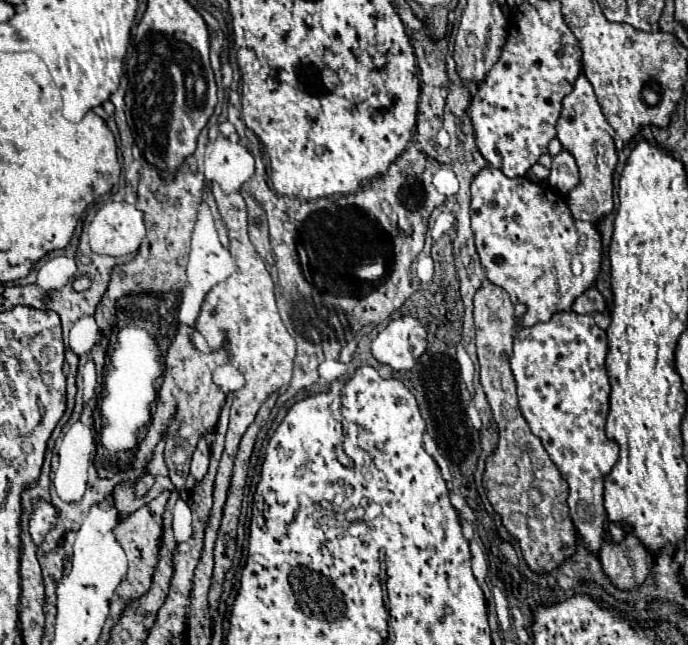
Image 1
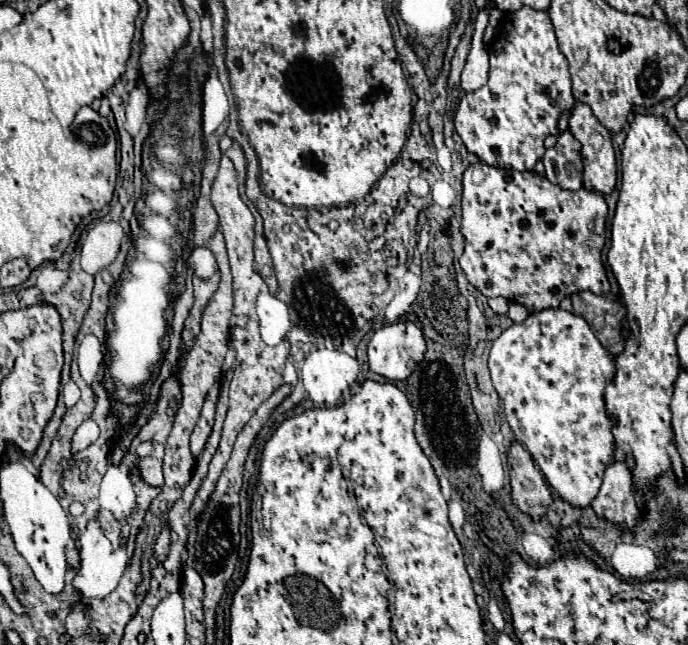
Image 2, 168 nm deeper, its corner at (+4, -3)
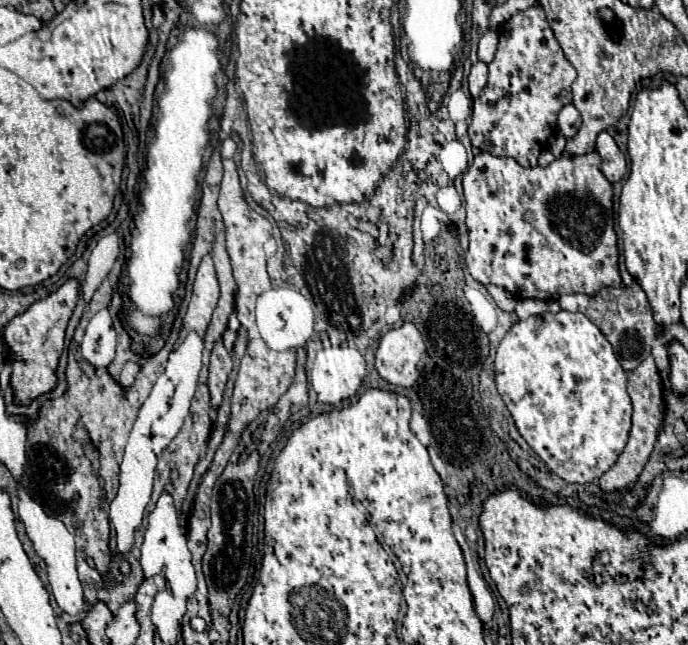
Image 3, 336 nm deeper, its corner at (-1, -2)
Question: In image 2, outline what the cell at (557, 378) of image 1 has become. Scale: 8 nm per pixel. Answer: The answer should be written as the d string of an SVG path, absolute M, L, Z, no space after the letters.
M555 308L531 314L525 322L503 330L491 348L489 370L493 386L503 398L505 418L515 438L527 446L533 460L543 470L549 486L573 508L591 506L615 450L615 440L611 434L611 426L615 422L605 414L603 400L603 390L615 372L613 356L601 346L581 316Z

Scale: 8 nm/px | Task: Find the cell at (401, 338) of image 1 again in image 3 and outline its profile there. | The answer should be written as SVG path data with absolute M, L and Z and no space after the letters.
M412 323L390 329L376 349L376 371L384 381L412 387L420 375L422 361L429 360L426 343Z

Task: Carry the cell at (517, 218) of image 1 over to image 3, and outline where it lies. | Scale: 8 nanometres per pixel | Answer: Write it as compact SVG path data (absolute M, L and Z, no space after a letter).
M598 151L558 157L548 167L522 167L514 159L478 153L462 177L470 245L466 267L482 285L498 285L518 299L556 301L564 293L594 295L600 287L620 287L618 237L614 231L612 183L600 171Z

